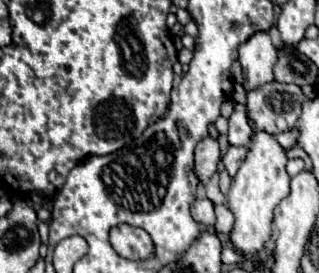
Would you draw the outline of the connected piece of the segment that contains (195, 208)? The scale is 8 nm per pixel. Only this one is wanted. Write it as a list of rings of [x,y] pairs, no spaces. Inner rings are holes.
[[[200,195],[196,197],[196,201],[192,203],[192,217],[202,225],[202,227],[212,227],[214,221],[216,221],[216,215],[214,215],[214,203]]]

